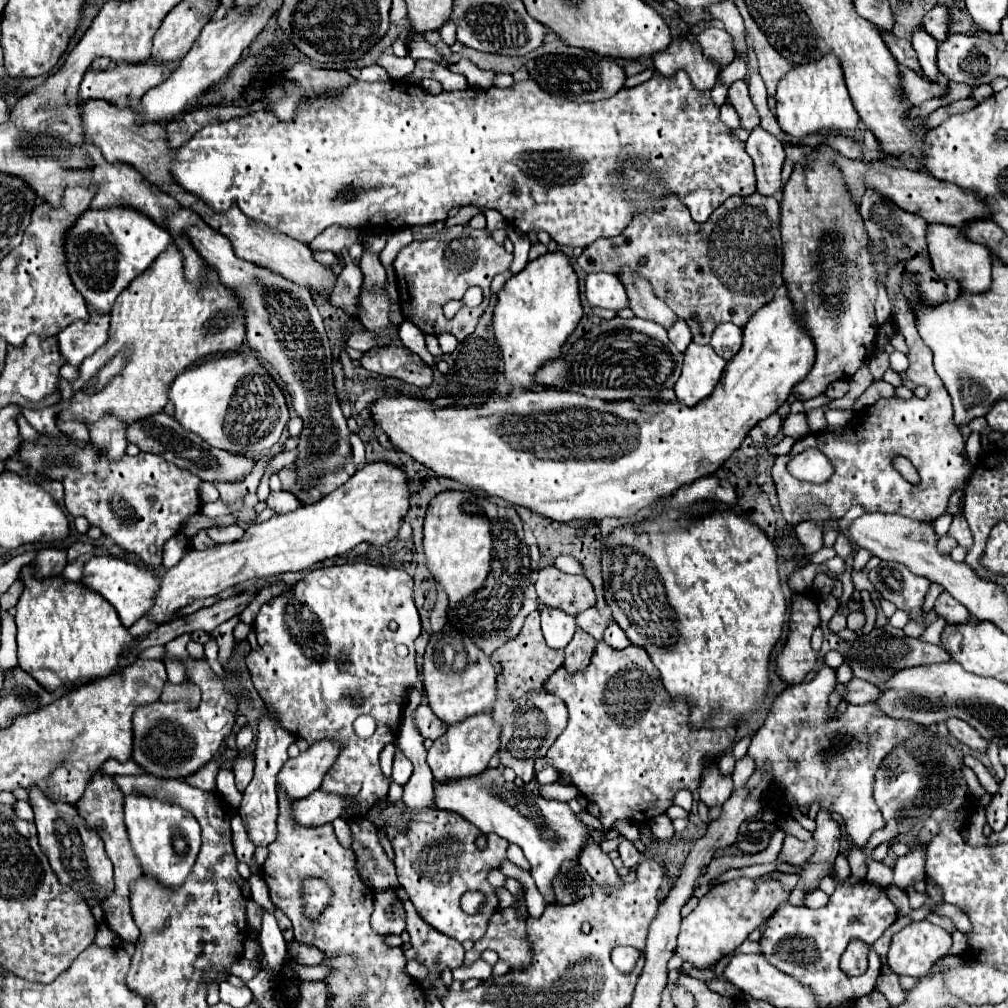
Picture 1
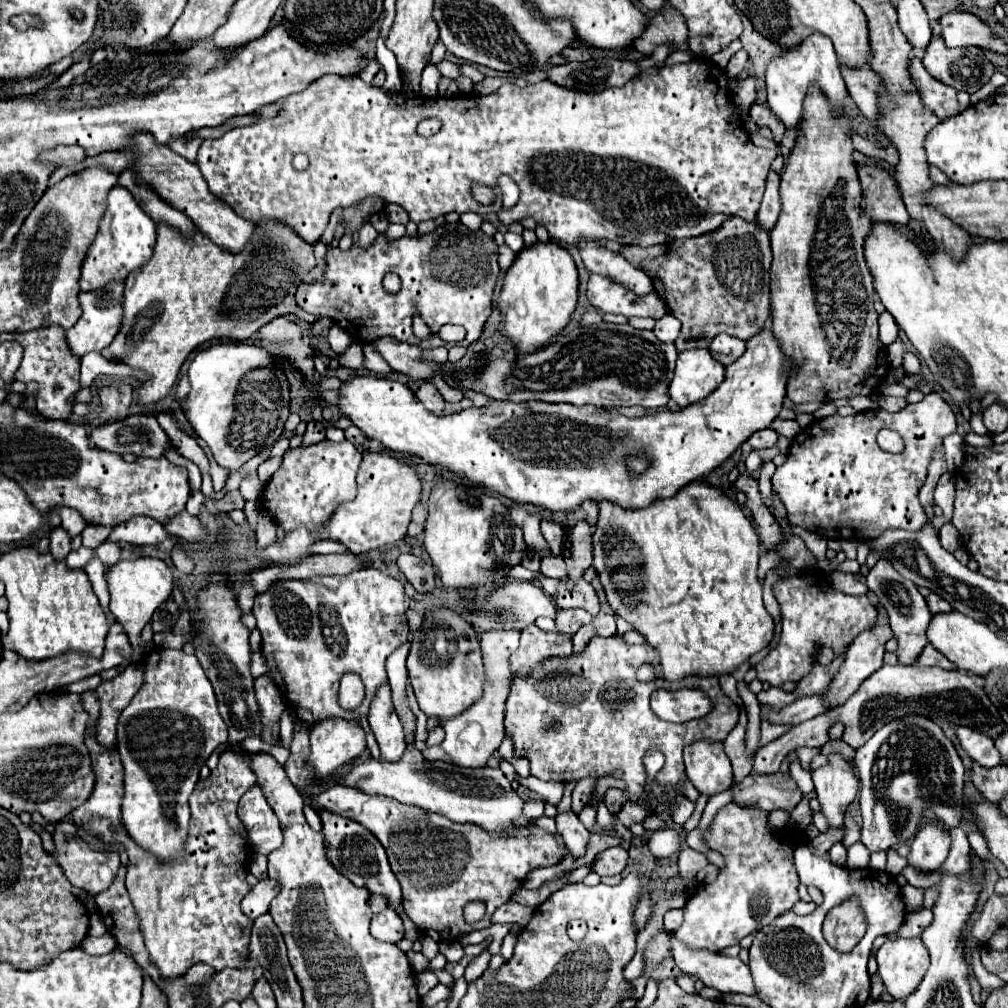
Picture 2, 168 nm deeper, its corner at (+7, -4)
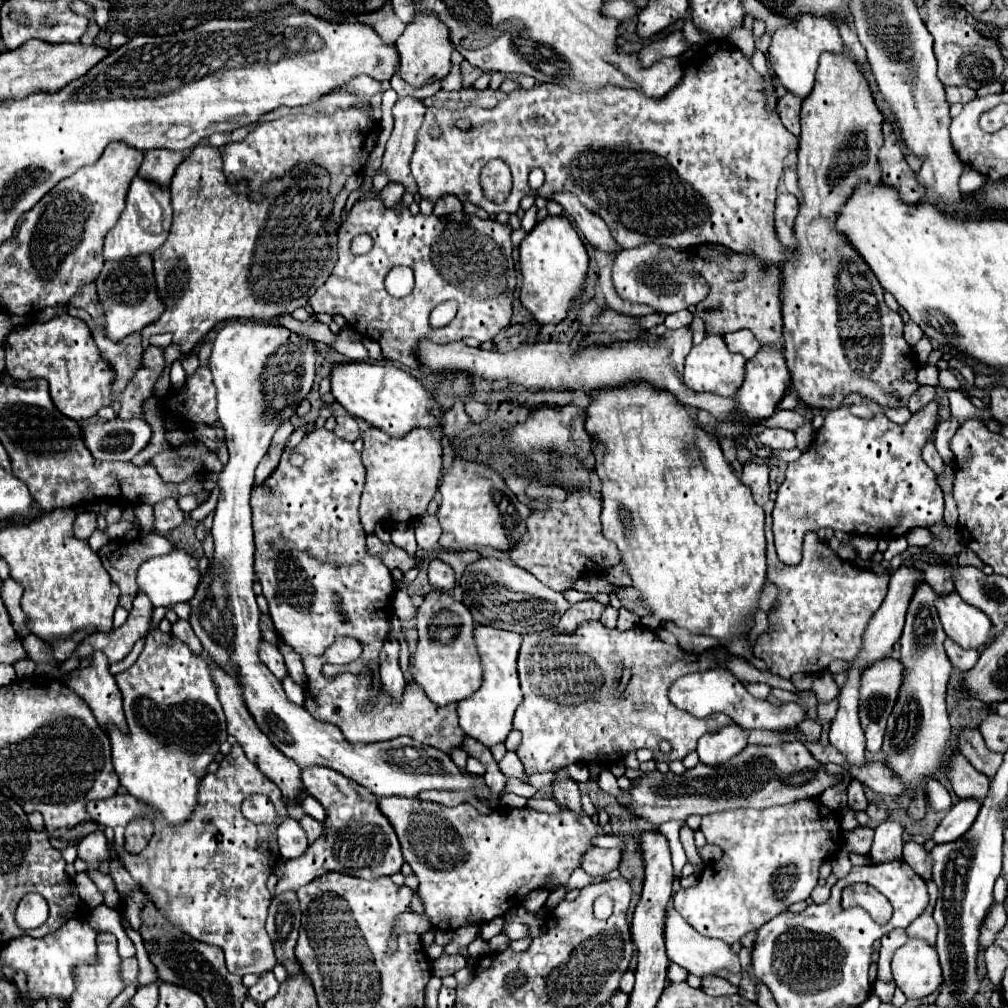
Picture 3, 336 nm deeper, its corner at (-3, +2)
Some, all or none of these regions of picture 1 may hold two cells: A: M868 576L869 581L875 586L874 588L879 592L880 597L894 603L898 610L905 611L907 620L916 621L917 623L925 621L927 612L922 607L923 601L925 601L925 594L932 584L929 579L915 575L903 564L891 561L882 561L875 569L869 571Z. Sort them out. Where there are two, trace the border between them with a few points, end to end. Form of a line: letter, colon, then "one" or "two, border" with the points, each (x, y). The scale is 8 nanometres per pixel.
A: one

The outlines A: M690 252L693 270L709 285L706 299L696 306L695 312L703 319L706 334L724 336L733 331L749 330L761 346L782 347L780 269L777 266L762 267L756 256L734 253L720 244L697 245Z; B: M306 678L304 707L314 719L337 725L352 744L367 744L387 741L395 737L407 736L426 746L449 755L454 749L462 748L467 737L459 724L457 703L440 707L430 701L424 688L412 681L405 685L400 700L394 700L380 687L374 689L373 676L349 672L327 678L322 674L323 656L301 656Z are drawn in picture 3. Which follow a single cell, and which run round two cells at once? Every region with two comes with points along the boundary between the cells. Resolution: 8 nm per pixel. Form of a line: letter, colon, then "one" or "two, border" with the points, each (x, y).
A: one
B: one

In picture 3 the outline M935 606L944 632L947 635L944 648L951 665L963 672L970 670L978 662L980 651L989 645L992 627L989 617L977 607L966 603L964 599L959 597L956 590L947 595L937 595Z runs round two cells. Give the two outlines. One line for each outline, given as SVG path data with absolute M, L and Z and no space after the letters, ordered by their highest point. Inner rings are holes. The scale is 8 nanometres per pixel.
M956 590L951 591L947 595L937 595L935 606L947 638L955 641L963 649L981 651L987 648L990 642L992 624L989 617L980 611L980 609L966 603L964 599L959 597Z
M947 638L947 641L944 642L944 648L951 665L959 670L961 669L963 672L970 670L978 662L980 651L976 649L963 649L952 639Z

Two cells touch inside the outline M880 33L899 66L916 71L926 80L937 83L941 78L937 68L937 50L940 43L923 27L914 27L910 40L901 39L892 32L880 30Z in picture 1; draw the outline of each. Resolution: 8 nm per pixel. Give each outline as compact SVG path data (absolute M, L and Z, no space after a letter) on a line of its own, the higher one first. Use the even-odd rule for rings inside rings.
M921 26L914 27L911 40L926 80L937 83L937 80L941 78L937 68L937 50L940 43Z
M880 30L880 33L889 51L891 51L893 58L895 58L895 62L897 62L899 66L904 66L912 71L916 71L917 74L925 78L922 67L918 62L916 51L914 51L912 40L901 39L892 32L883 32Z

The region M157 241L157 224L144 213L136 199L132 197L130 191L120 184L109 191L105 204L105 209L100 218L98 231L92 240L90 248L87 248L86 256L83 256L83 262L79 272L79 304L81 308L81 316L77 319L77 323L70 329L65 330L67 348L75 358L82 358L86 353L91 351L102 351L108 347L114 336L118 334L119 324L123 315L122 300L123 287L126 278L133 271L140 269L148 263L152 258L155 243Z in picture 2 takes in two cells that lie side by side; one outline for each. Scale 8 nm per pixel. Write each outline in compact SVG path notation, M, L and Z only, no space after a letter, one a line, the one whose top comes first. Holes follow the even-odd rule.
M120 184L109 191L98 231L87 248L79 272L79 292L105 290L113 282L123 282L152 258L157 241L157 224L144 213L130 191Z
M113 282L109 288L94 292L80 293L78 296L81 308L81 316L77 319L77 323L70 329L65 330L67 348L75 358L82 358L86 353L91 351L102 351L108 347L114 336L118 334L119 324L123 315L123 282Z

